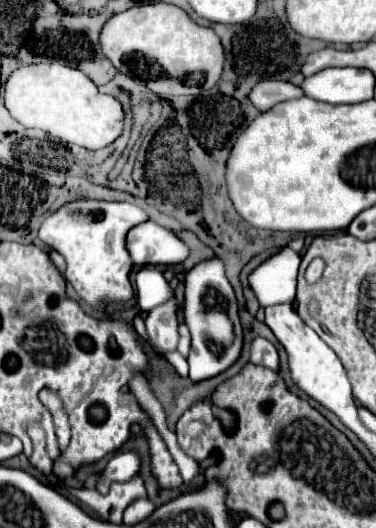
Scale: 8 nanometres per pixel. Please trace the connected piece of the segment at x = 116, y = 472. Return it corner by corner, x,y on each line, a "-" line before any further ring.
123,451
123,453
117,453
109,463
107,467
103,469
103,473
99,475
97,479
97,491
99,493
107,493
109,491
109,485
113,481
127,481
129,477
137,475
139,473
139,455
133,453
133,451

